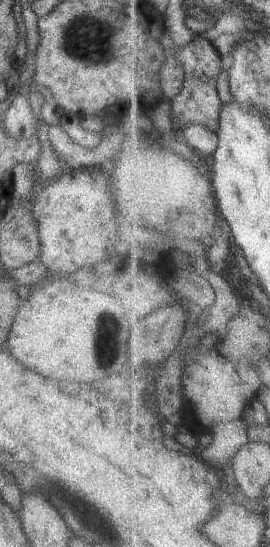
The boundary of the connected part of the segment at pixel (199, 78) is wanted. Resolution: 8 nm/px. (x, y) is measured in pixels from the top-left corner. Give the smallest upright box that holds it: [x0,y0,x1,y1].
[174,34,223,132]

